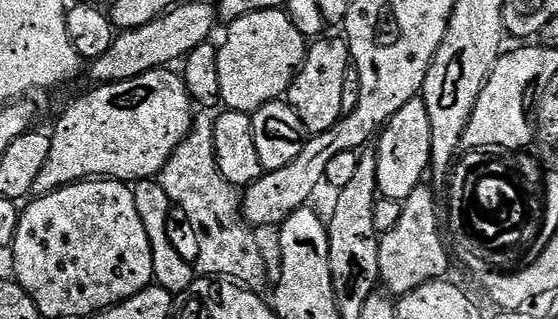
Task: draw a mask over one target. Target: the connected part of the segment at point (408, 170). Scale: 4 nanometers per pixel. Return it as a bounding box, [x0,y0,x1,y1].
[377,97,431,203]

